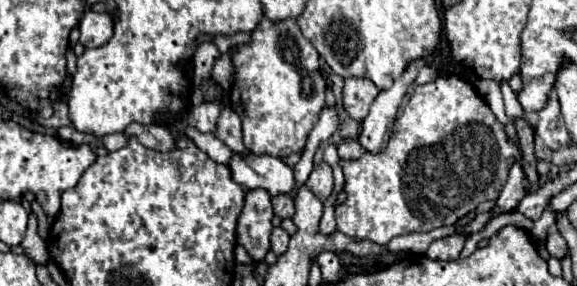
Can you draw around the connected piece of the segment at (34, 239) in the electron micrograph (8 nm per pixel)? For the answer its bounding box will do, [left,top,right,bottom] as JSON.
[21,214,49,266]

